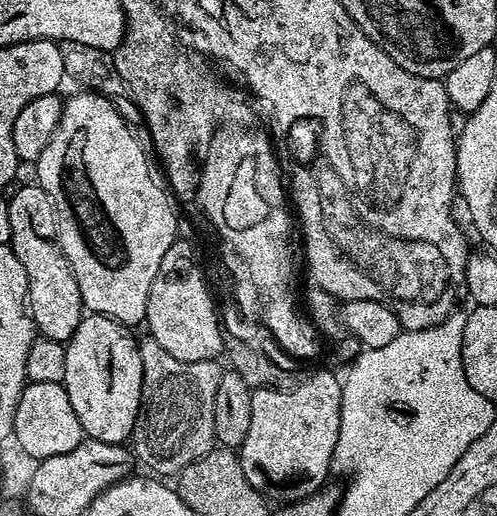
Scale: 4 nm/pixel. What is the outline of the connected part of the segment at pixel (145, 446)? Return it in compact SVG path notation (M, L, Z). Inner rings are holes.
M149 336L139 342L139 355L143 361L141 400L129 446L152 475L175 476L216 445L214 405L225 370L215 360L177 360Z

